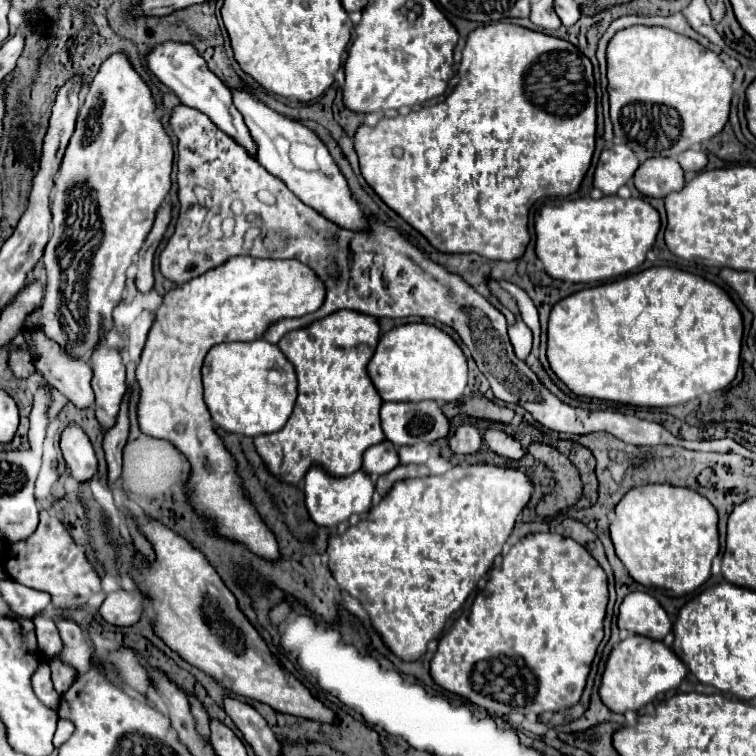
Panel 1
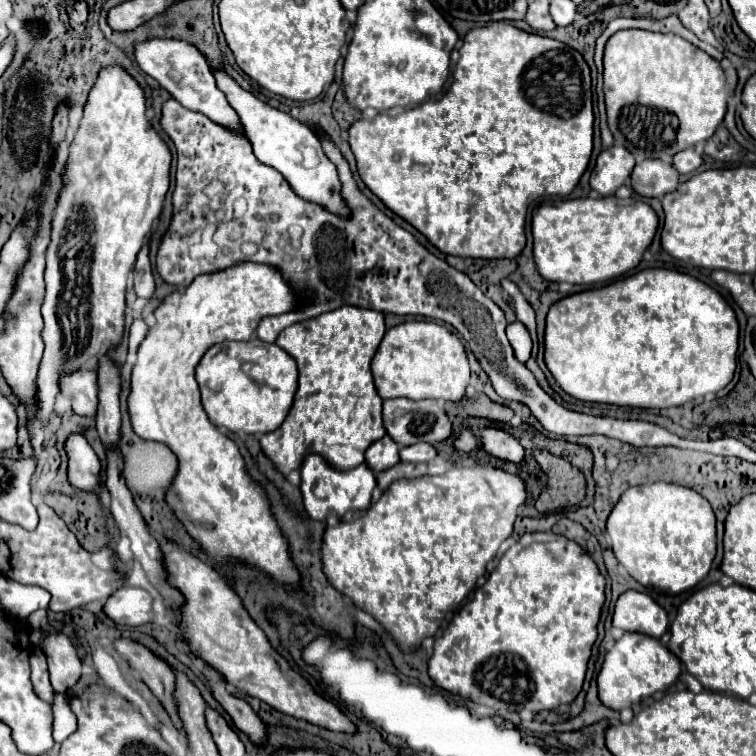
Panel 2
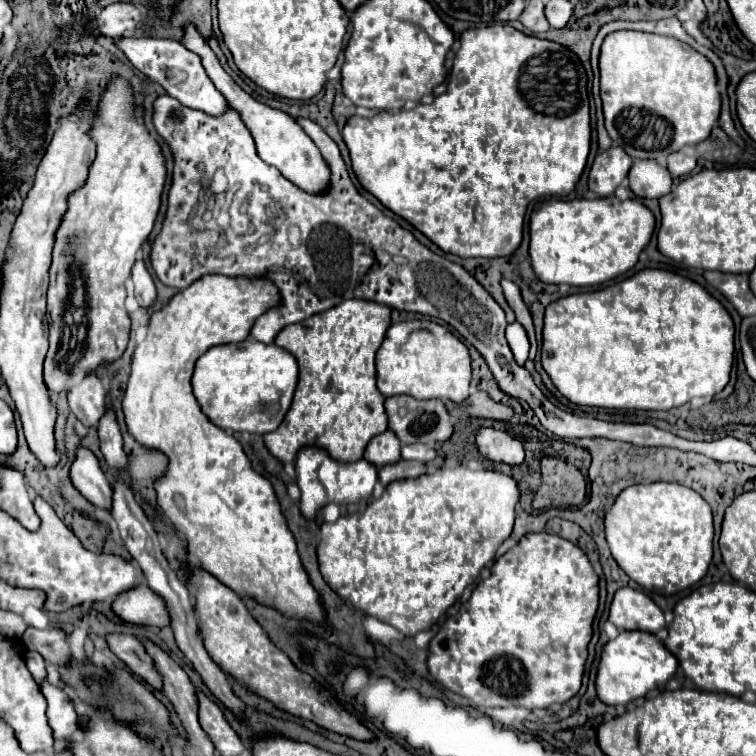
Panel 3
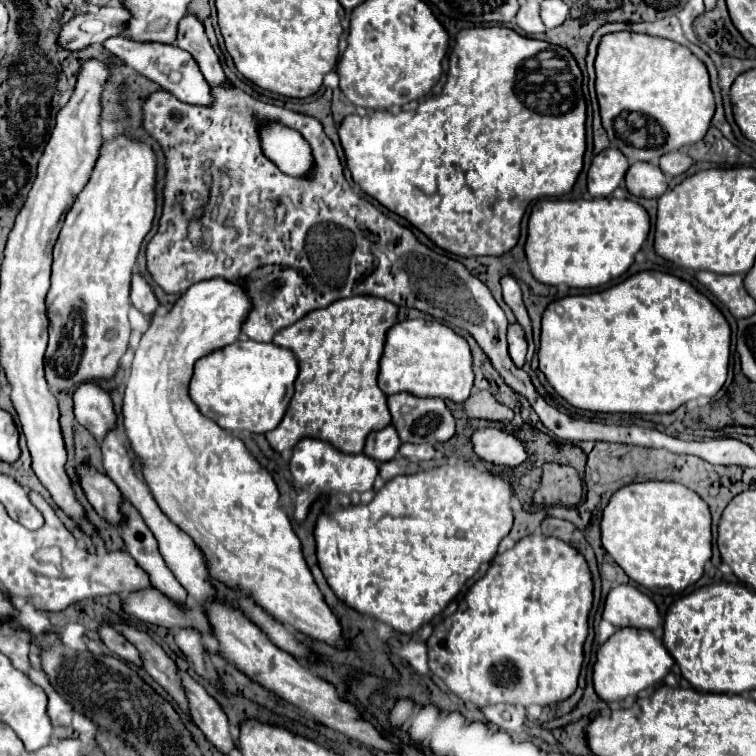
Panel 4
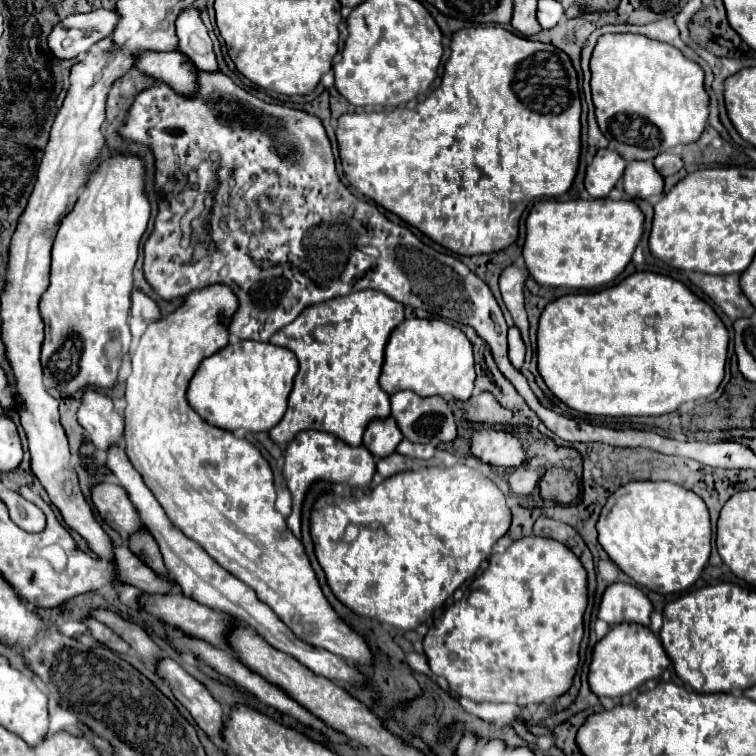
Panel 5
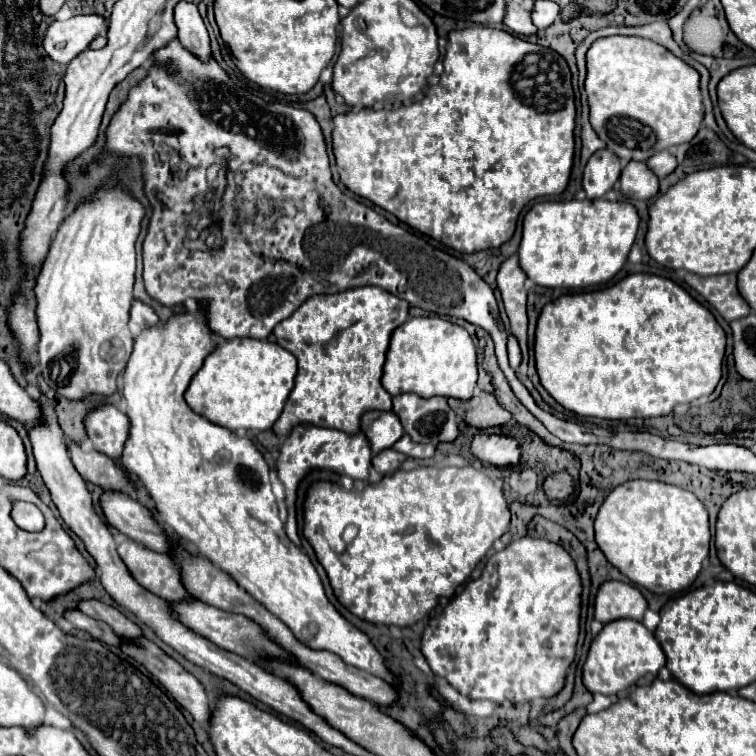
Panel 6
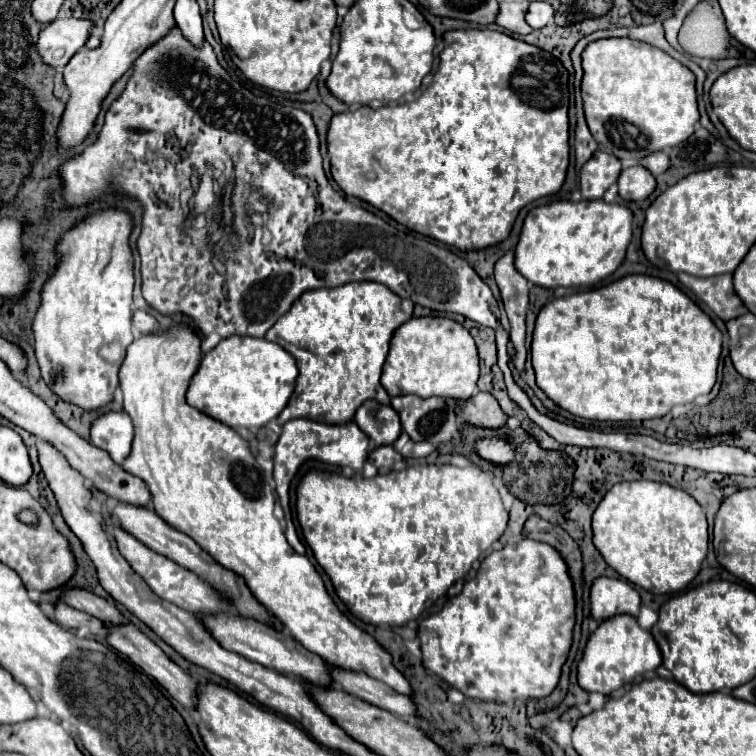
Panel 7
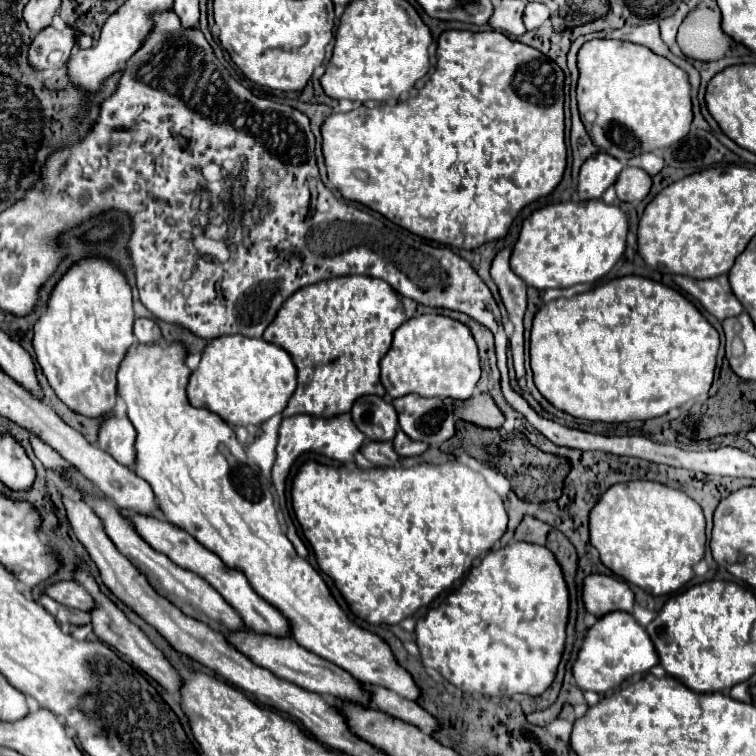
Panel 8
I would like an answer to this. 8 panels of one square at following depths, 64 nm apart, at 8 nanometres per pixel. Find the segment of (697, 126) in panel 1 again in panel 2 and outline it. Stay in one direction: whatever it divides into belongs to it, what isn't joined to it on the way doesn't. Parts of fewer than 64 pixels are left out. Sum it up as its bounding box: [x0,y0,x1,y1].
[604,30,726,160]

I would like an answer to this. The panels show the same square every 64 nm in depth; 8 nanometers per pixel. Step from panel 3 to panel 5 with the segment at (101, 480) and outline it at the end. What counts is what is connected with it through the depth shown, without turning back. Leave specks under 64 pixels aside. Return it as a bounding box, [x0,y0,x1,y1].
[92,484,144,536]

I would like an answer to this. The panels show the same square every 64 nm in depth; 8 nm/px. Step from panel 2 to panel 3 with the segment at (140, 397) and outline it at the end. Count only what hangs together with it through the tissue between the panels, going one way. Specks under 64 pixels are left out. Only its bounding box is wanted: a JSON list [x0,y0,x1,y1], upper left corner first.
[122,274,328,626]

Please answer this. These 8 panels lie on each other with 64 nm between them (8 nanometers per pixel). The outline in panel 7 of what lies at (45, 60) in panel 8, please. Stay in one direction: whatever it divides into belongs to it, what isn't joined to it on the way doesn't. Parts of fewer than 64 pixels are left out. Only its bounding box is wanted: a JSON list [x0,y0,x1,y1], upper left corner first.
[36,20,92,68]

